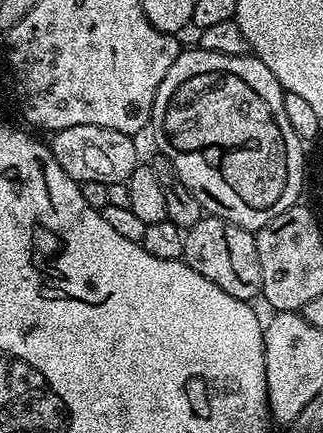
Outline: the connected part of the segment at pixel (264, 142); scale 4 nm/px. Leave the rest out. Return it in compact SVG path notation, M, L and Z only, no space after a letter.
M192 47L188 53L187 50L180 52L173 67L169 67L165 79L161 79L161 87L157 91L153 103L149 133L155 136L156 146L154 148L163 153L165 159L169 159L169 163L173 163L175 174L179 176L181 183L185 183L185 187L189 187L189 191L193 191L193 199L197 199L197 203L201 203L204 214L220 217L242 229L258 231L261 227L265 227L265 223L269 223L269 219L277 219L277 215L281 215L281 211L293 207L300 200L299 192L303 189L303 149L305 149L305 145L299 140L293 127L289 127L289 118L285 115L285 103L283 102L284 92L283 86L275 78L273 71L269 71L269 67L265 67L265 63L261 63L258 57L254 55L241 57L217 55L213 51L205 51L198 47Z

